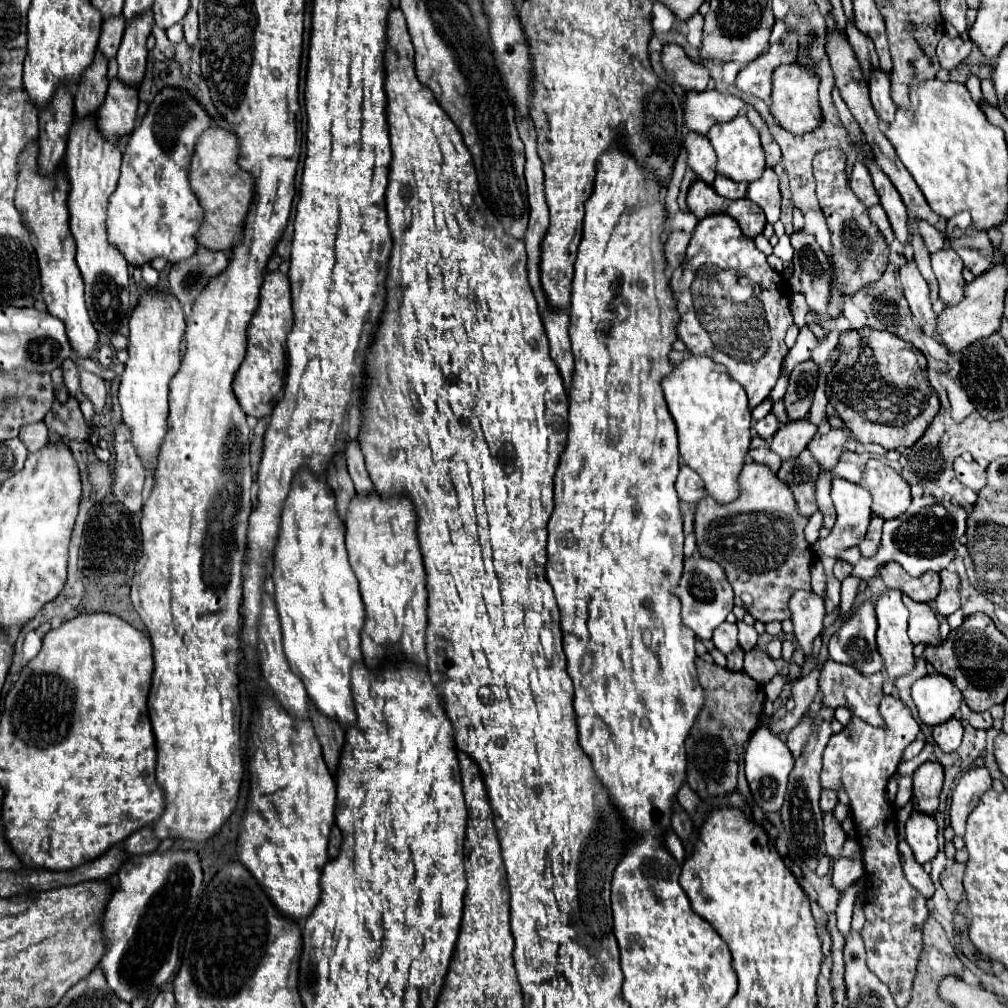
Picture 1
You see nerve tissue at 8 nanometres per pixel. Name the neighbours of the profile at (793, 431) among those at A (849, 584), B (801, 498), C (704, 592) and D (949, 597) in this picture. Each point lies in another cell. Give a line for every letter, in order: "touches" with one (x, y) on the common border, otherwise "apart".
A: apart
B: touches (796, 456)
C: apart
D: apart

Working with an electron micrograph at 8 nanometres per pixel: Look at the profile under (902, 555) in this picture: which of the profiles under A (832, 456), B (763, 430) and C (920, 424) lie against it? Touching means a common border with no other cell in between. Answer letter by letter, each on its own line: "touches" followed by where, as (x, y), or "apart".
A: apart
B: apart
C: apart

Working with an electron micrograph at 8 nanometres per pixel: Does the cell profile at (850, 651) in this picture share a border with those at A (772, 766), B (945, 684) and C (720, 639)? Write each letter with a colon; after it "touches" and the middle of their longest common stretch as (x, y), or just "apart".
A: apart
B: apart
C: apart

